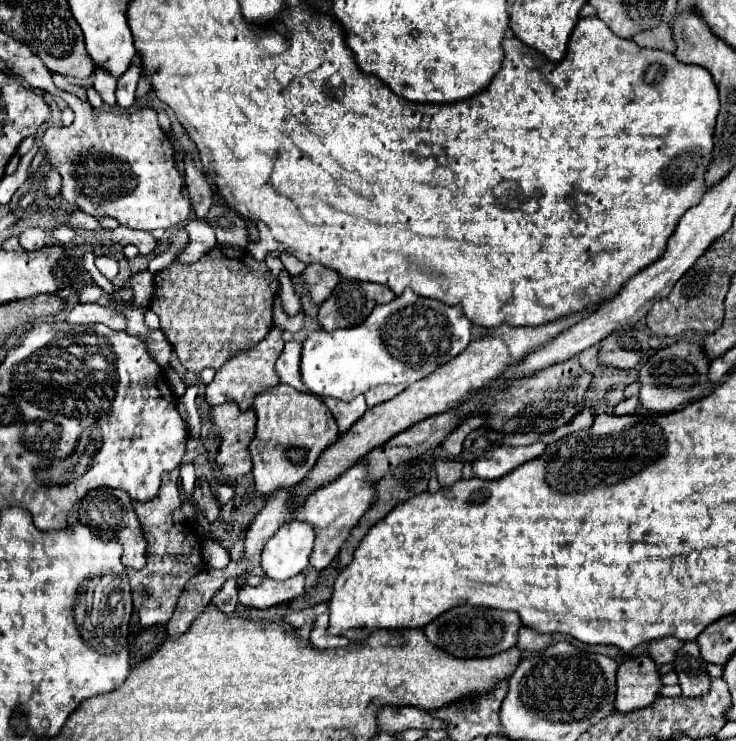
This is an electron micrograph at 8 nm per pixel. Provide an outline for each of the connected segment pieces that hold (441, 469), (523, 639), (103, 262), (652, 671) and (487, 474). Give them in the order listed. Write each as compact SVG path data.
M435 461L433 463L435 471L437 471L437 479L443 487L451 487L453 483L457 483L461 479L461 461Z
M521 627L517 647L521 651L541 651L543 647L549 647L551 641L553 641L551 635L543 635L543 633L537 633L537 631L529 629L529 627Z
M106 250L104 255L97 257L97 268L99 271L112 281L119 272L117 259L112 255L109 250Z
M647 655L633 657L619 665L615 709L629 713L649 707L659 697L661 687L663 683L657 663Z
M537 441L525 447L495 447L473 461L473 473L479 479L501 479L519 465L537 459L545 451L545 443Z

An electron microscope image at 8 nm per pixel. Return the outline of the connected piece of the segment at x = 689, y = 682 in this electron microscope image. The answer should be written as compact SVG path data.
M695 641L683 643L675 661L675 673L679 675L679 685L685 697L699 697L709 691L711 677Z

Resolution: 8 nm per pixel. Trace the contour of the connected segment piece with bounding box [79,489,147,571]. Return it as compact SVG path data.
M95 489L95 491L91 491L91 495L87 495L83 499L83 503L79 505L79 513L81 513L81 523L85 527L95 531L97 535L113 535L121 541L121 545L125 549L121 561L127 569L139 571L147 563L143 531L139 527L139 519L133 511L133 505L131 505L131 499L127 497L127 493L123 493L119 489Z

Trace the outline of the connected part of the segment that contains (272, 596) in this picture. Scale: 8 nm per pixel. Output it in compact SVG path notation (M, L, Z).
M295 575L287 581L275 581L275 579L263 579L257 587L239 585L239 603L245 607L255 609L267 609L279 603L293 601L303 593L305 577Z

